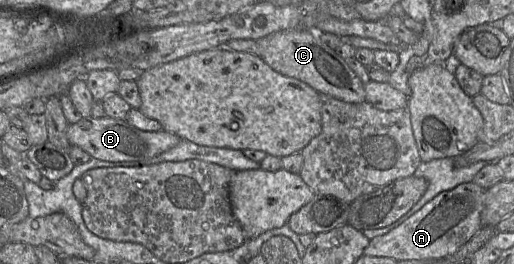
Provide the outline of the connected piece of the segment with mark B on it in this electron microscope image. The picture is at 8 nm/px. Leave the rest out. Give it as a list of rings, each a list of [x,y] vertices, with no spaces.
[[[85,117],[76,123],[68,124],[67,138],[71,146],[78,146],[92,157],[110,162],[137,161],[157,156],[174,146],[181,138],[163,129],[144,131],[131,125],[126,119]]]

